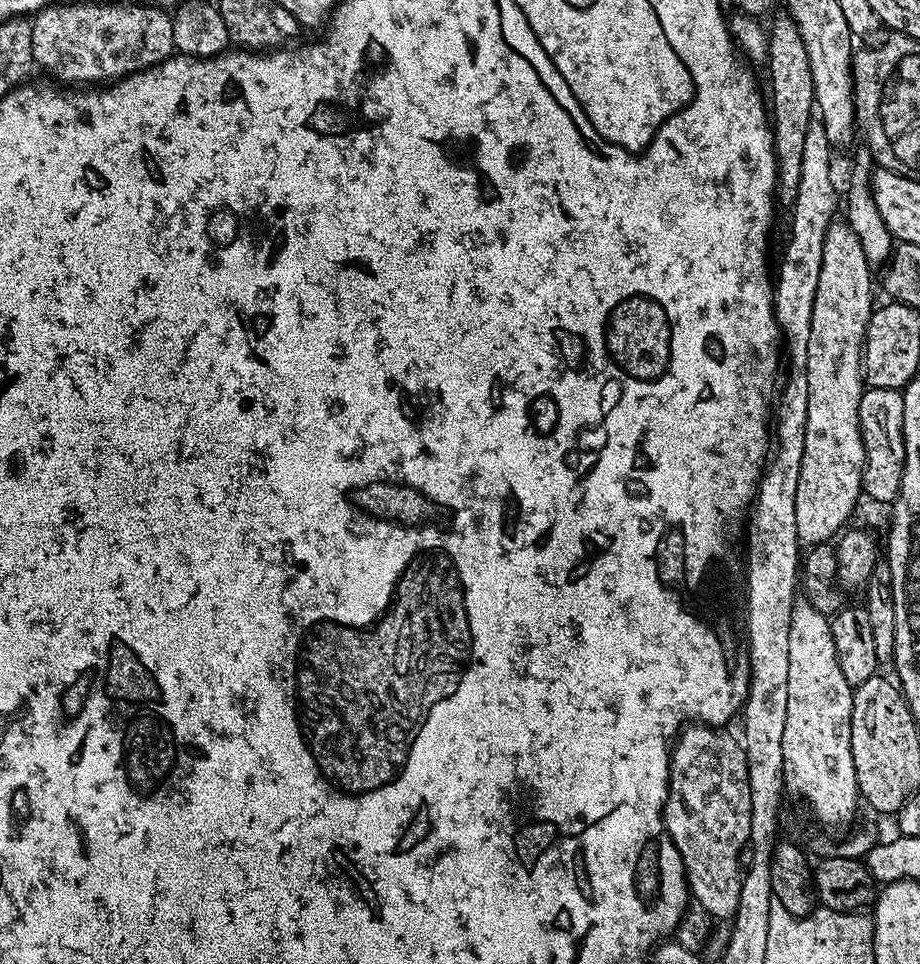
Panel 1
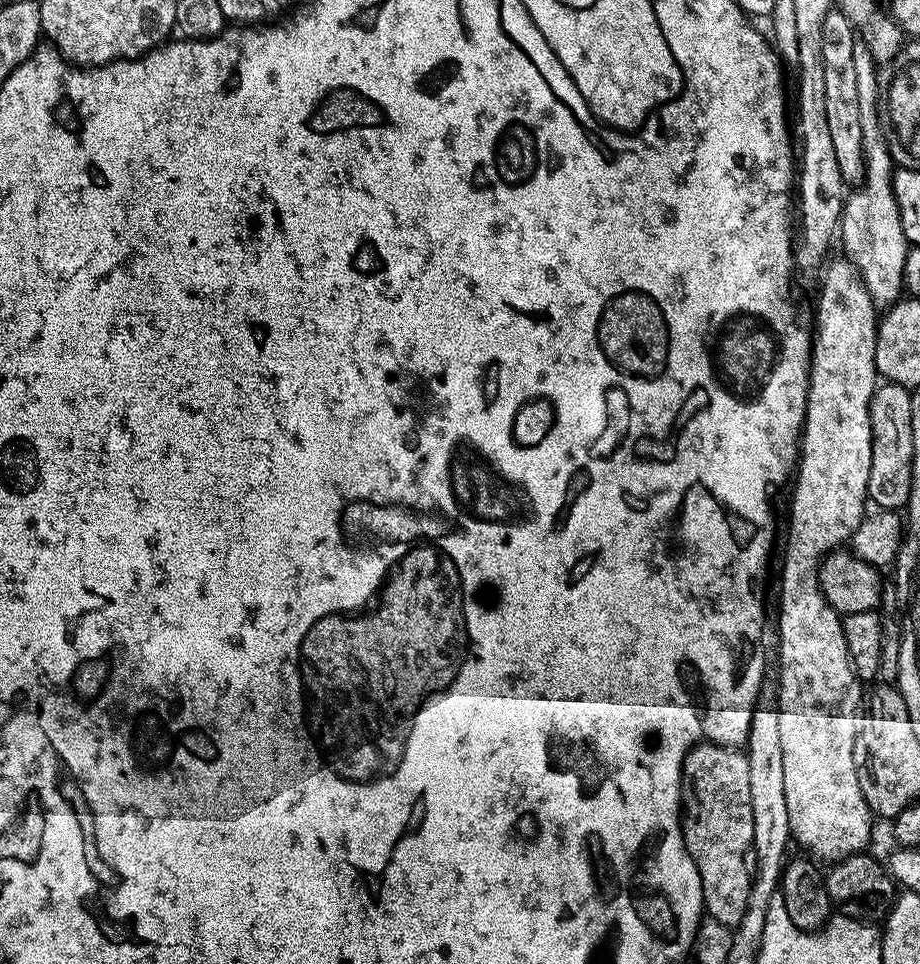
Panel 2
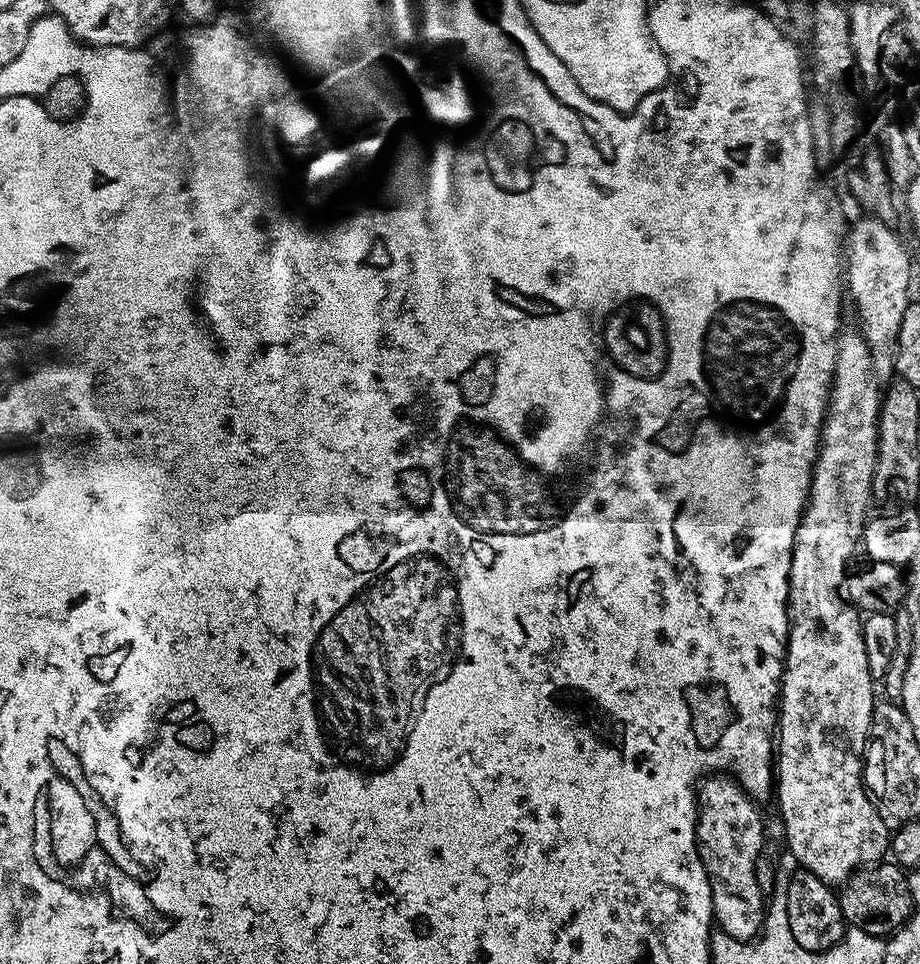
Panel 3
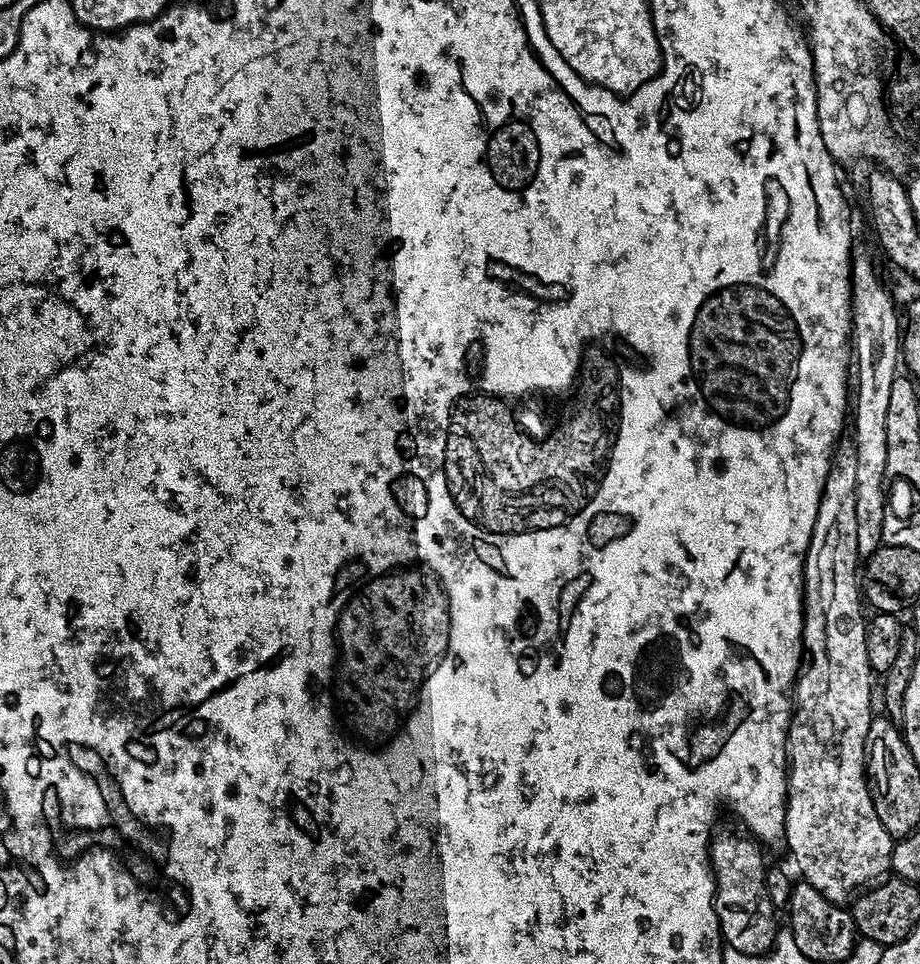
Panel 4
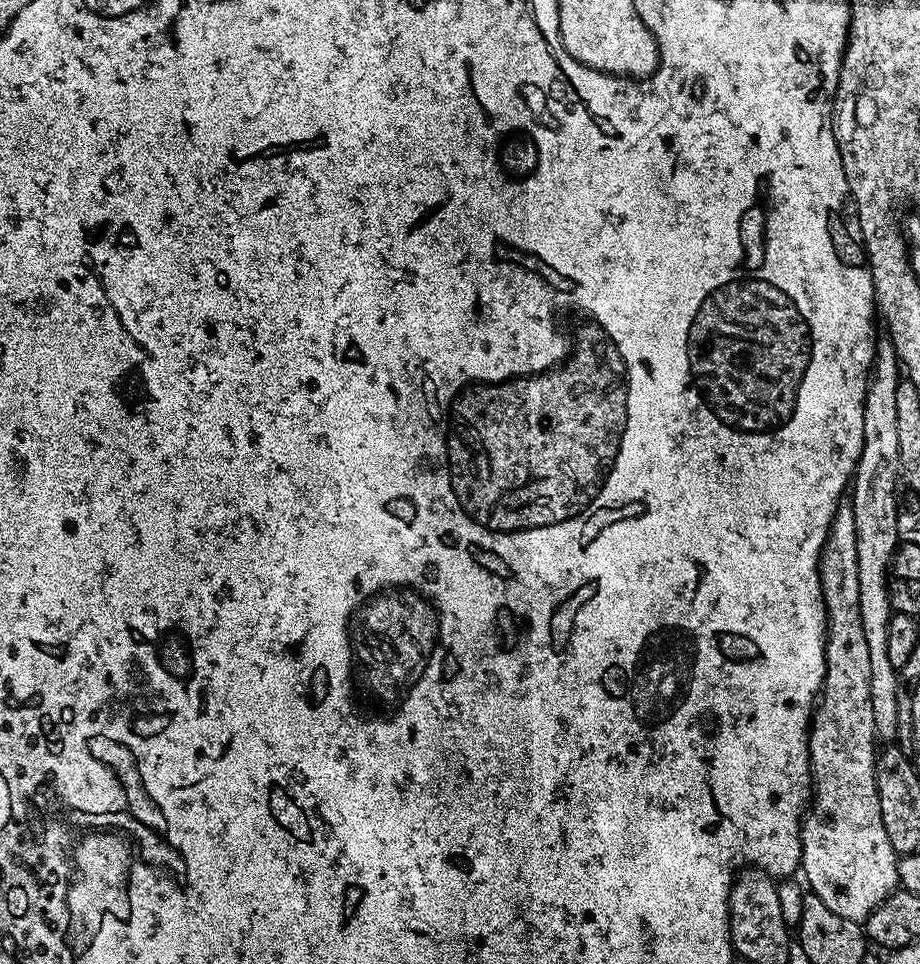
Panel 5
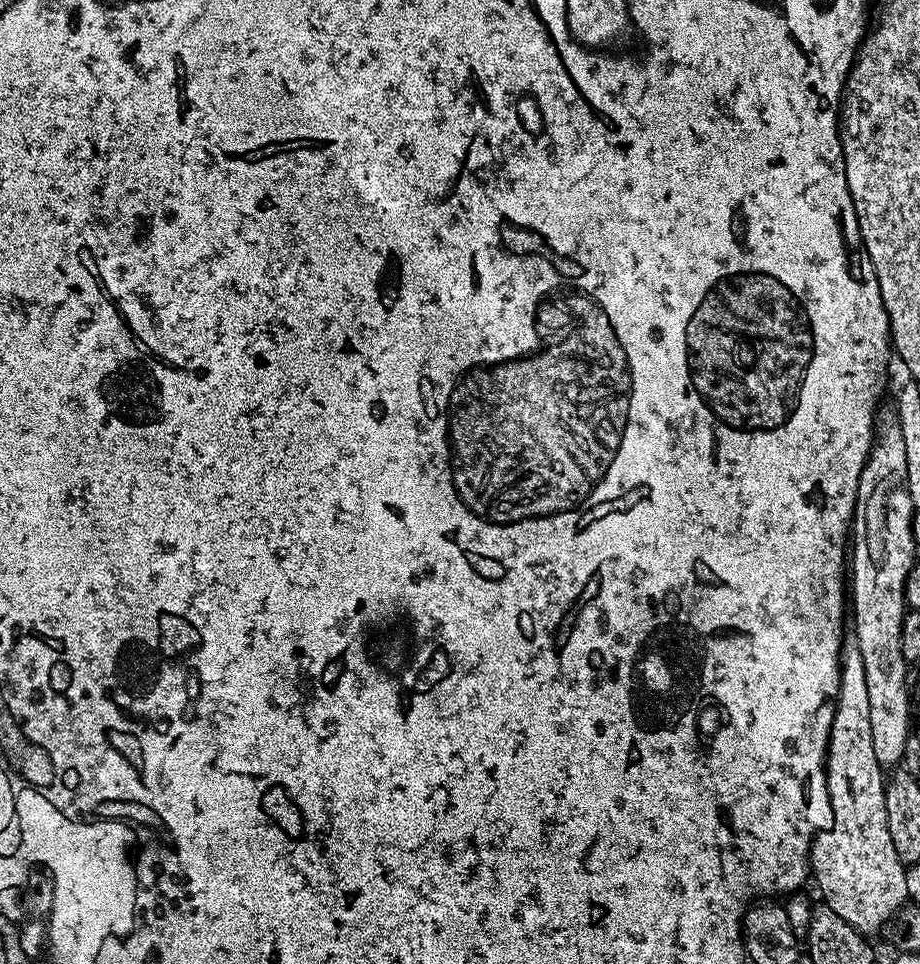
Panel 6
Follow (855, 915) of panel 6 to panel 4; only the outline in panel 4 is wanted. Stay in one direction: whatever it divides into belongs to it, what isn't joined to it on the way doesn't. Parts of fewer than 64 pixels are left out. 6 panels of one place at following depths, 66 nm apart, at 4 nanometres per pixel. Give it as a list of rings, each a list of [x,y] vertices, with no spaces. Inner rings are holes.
[[[840,450],[837,451],[830,474],[826,478],[824,497],[821,498],[818,506],[818,518],[814,522],[808,553],[804,555],[804,638],[802,644],[806,649],[806,667],[796,678],[792,725],[788,728],[788,759],[790,767],[788,769],[788,799],[784,809],[784,840],[786,845],[788,844],[789,850],[792,851],[793,858],[796,859],[797,870],[804,875],[801,876],[803,883],[814,886],[826,898],[830,898],[830,902],[841,906],[847,905],[853,899],[857,890],[879,881],[889,871],[894,843],[894,838],[888,833],[886,826],[882,826],[882,818],[878,818],[878,810],[874,810],[872,789],[866,775],[868,731],[874,719],[874,711],[872,712],[872,676],[874,677],[874,669],[870,666],[870,658],[866,650],[868,625],[866,615],[864,616],[865,605],[862,603],[862,584],[858,579],[858,568],[856,572],[856,560],[858,561],[859,556],[858,510],[856,509],[856,454],[852,450],[848,450],[848,452]]]

